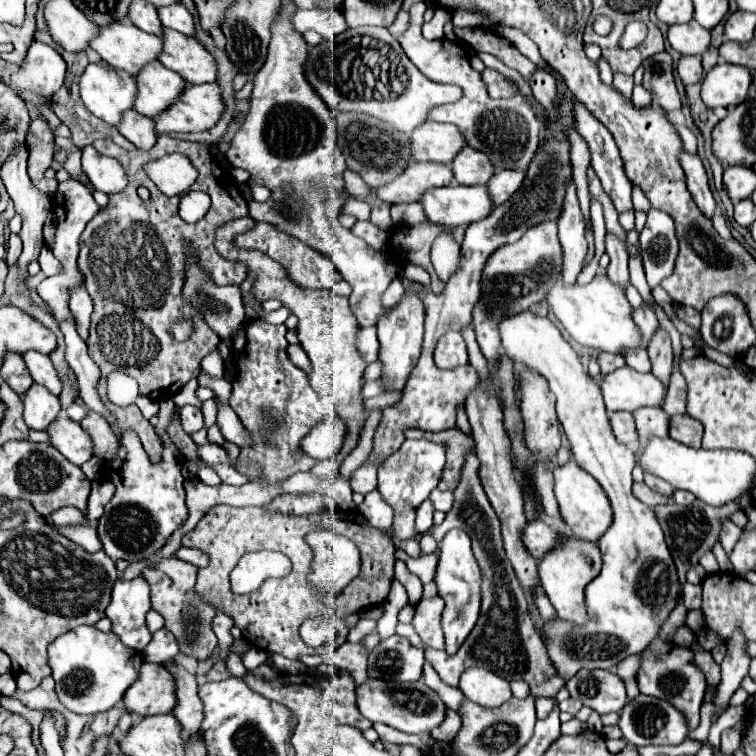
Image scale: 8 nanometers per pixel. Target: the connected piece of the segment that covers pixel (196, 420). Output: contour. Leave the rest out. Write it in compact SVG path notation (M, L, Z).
M184 405L180 409L180 417L182 417L182 429L190 435L190 433L196 433L198 429L204 427L204 417L202 417L202 411L192 407L192 405Z

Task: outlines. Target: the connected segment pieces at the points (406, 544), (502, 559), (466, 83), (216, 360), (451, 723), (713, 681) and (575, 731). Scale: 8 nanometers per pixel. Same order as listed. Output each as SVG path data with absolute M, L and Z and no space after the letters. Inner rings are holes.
M390 529L390 539L394 541L394 545L396 545L396 547L404 549L410 557L418 557L418 555L420 555L420 545L418 545L416 541L412 541L412 539L406 539L406 541L396 541L396 537L392 537L392 529Z
M470 449L470 453L466 455L466 461L462 465L460 483L454 491L454 505L446 513L444 523L434 525L430 529L430 533L436 541L440 541L444 537L444 533L452 527L464 529L470 535L474 557L482 571L480 617L478 617L478 623L474 625L472 633L466 637L466 641L462 643L462 647L458 649L456 655L444 655L444 651L428 649L426 645L422 645L422 649L426 653L426 659L432 663L432 667L436 669L436 673L440 675L440 679L446 685L456 687L462 671L472 665L478 665L478 667L494 671L496 675L500 675L508 681L512 681L512 679L526 681L530 685L530 695L534 699L554 697L560 691L560 687L564 685L564 681L560 681L560 677L552 669L552 663L548 661L548 655L544 649L544 643L528 615L528 601L526 601L524 589L522 589L520 581L516 579L516 573L514 573L510 561L506 559L506 553L502 547L502 537L500 537L500 521L484 493L484 487L478 477L478 469L480 469L480 459L476 457L476 451Z
M414 3L410 7L410 27L400 35L400 45L408 59L418 67L422 75L426 75L432 81L440 83L452 83L458 85L464 95L450 103L450 105L440 105L434 107L428 113L428 119L440 121L440 123L452 123L464 133L464 141L468 147L484 153L496 169L514 169L514 171L526 171L532 155L538 149L540 141L540 129L542 123L536 119L532 103L524 97L520 85L516 79L508 77L516 85L516 95L510 99L492 99L488 95L488 89L482 81L482 75L470 67L470 59L466 51L456 45L454 41L448 39L438 39L438 41L428 41L422 37L422 15L426 11L424 3Z
M218 351L210 353L208 357L204 357L202 369L204 369L204 373L208 373L214 379L222 379L224 377L224 365L222 365L222 359L220 359Z
M446 711L446 719L444 719L444 723L440 725L440 727L436 727L436 729L432 729L432 737L436 739L436 741L444 741L444 743L450 743L452 739L454 739L454 735L460 731L460 725L462 725L462 721L460 721L460 715L456 713L456 711Z
M698 641L692 643L692 653L694 653L694 661L698 665L698 669L704 673L708 687L716 687L720 681L720 665L712 659L712 655L708 651L704 651Z
M576 719L568 721L568 723L562 723L562 735L580 735L586 731L586 723L580 723Z

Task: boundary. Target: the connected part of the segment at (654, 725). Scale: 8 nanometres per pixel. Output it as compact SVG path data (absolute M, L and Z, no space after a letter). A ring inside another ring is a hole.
M638 695L634 701L628 701L620 713L620 729L624 739L632 745L680 745L688 737L688 725L684 713L674 709L672 703L648 695Z

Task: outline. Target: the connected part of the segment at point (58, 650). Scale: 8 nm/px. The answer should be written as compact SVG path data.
M82 625L60 635L48 645L48 665L56 681L56 695L60 703L74 713L94 715L120 703L124 691L138 677L142 653L124 647L112 631L102 633L94 627Z

